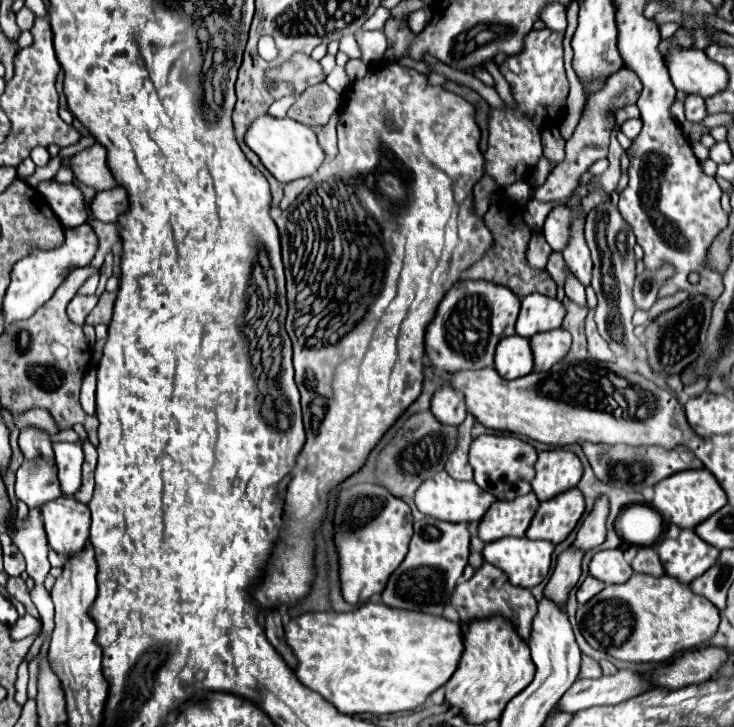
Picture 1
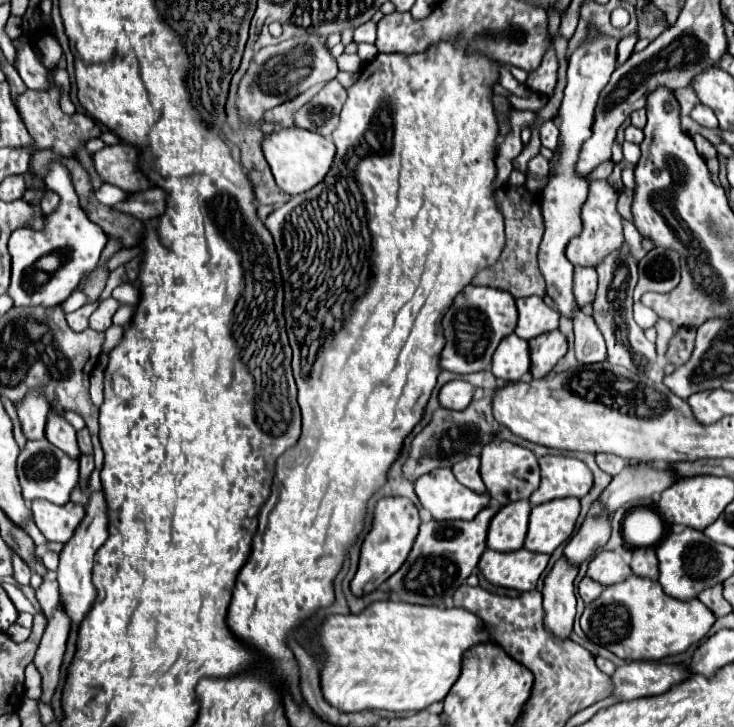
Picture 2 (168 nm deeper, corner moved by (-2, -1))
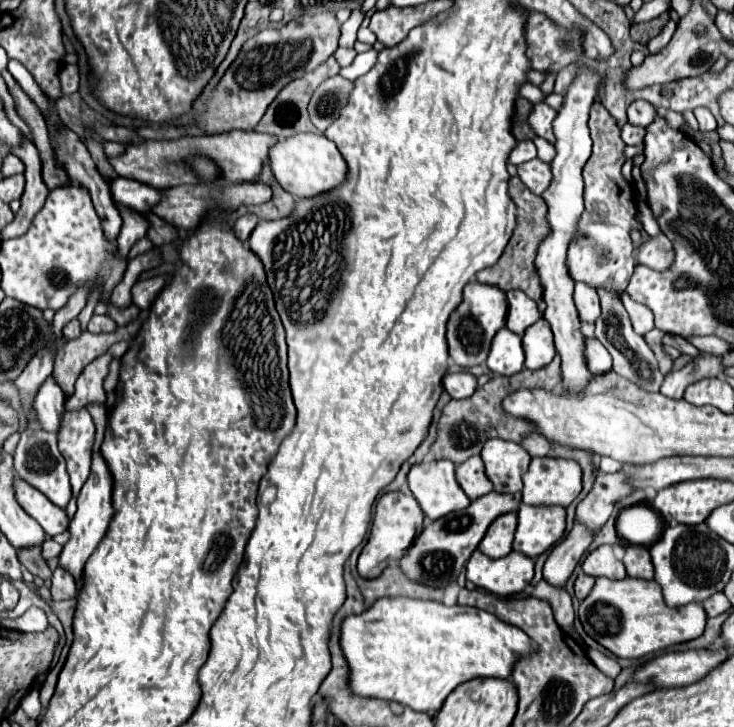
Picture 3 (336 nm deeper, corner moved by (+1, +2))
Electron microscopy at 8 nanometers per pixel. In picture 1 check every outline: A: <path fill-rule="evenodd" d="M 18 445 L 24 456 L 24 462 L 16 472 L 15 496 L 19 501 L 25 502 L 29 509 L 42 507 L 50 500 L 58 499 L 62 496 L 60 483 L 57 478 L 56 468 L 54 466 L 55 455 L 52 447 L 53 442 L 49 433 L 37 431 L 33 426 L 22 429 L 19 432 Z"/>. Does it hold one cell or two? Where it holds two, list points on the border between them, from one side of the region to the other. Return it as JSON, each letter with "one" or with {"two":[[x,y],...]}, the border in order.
{"A":{"two":[[25,459],[46,458],[52,462]]}}

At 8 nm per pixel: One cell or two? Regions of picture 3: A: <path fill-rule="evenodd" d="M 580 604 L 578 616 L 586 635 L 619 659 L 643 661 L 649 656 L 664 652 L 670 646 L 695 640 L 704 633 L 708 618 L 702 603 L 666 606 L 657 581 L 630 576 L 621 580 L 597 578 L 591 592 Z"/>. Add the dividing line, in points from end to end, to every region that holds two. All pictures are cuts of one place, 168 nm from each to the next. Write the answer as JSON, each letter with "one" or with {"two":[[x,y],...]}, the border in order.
{"A":"one"}

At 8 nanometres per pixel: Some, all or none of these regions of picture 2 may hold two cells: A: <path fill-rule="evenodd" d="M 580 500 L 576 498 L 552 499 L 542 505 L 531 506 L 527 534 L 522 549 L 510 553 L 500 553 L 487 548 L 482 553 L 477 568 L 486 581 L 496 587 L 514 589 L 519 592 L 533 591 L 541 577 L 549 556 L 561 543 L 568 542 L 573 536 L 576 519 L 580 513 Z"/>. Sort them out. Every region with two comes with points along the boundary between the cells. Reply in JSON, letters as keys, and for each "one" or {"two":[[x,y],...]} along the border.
{"A":{"two":[[522,548],[536,552],[549,555]]}}

